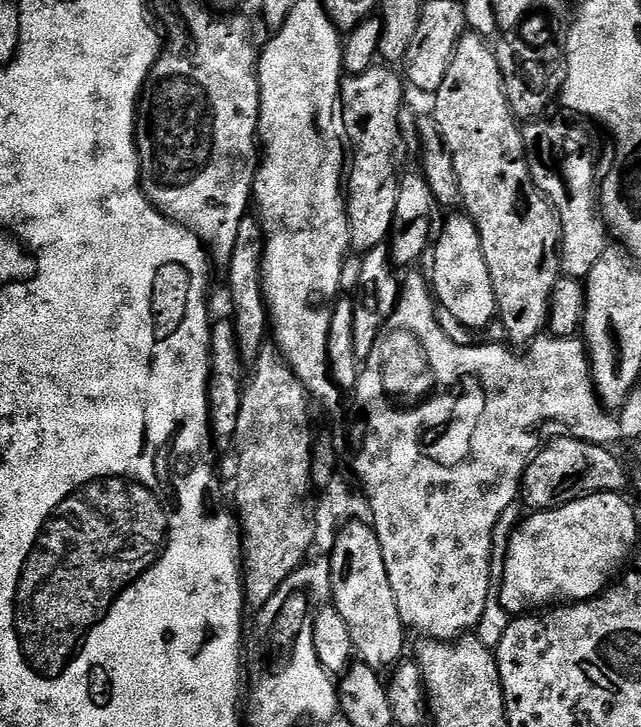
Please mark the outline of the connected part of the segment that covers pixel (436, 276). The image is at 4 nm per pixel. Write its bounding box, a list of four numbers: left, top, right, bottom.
[430,216,497,328]

